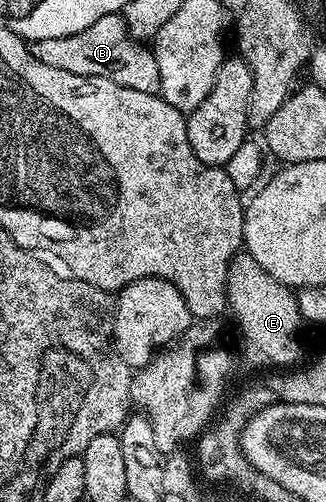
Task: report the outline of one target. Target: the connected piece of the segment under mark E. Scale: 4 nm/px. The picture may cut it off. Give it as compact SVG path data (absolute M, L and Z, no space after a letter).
M239 252L228 268L226 298L229 313L234 313L238 321L237 329L252 339L251 348L259 359L274 368L290 368L299 361L302 346L298 343L298 329L304 326L304 319L298 295L291 287L264 272L251 254Z

